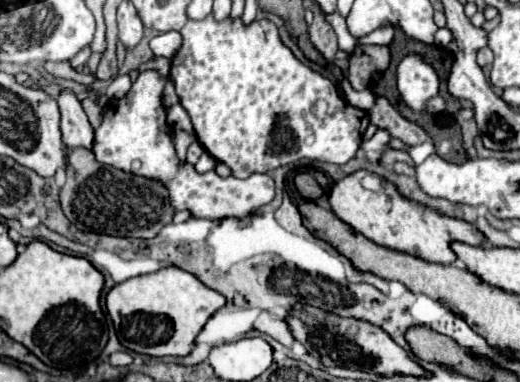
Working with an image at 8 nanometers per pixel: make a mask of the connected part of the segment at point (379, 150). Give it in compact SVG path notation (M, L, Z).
M379 128L379 130L373 134L373 138L365 140L365 142L361 144L361 150L363 150L365 154L377 154L377 156L381 156L385 150L391 148L391 146L389 146L391 138L393 138L393 136L389 136L389 132L385 132L385 128Z

